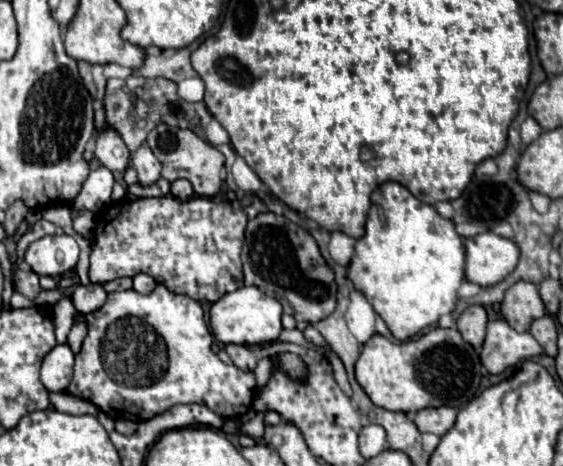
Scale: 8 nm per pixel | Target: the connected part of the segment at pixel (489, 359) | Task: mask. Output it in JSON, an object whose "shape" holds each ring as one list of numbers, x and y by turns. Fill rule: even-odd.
{"shape":[[495,320,487,324,487,336,479,358,491,374,501,374,505,368,539,354,543,354,543,348,529,332,519,334,505,320]]}

